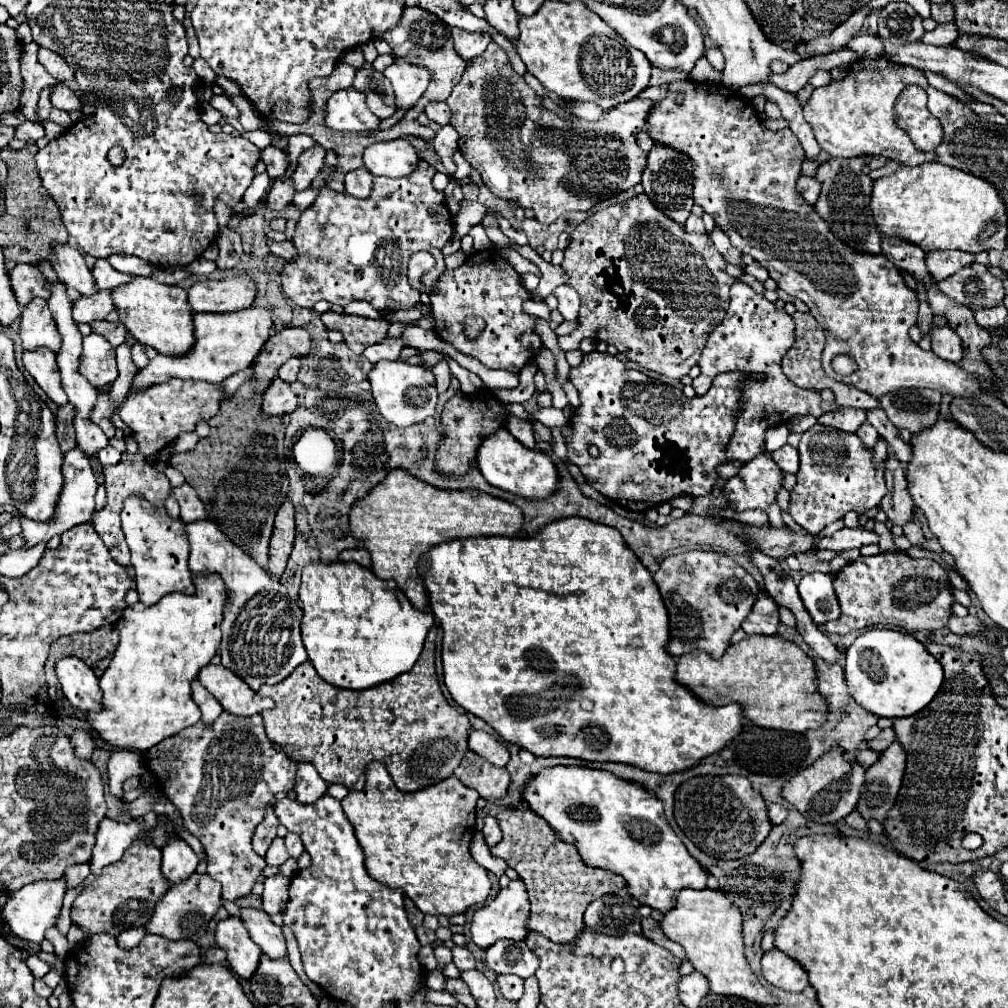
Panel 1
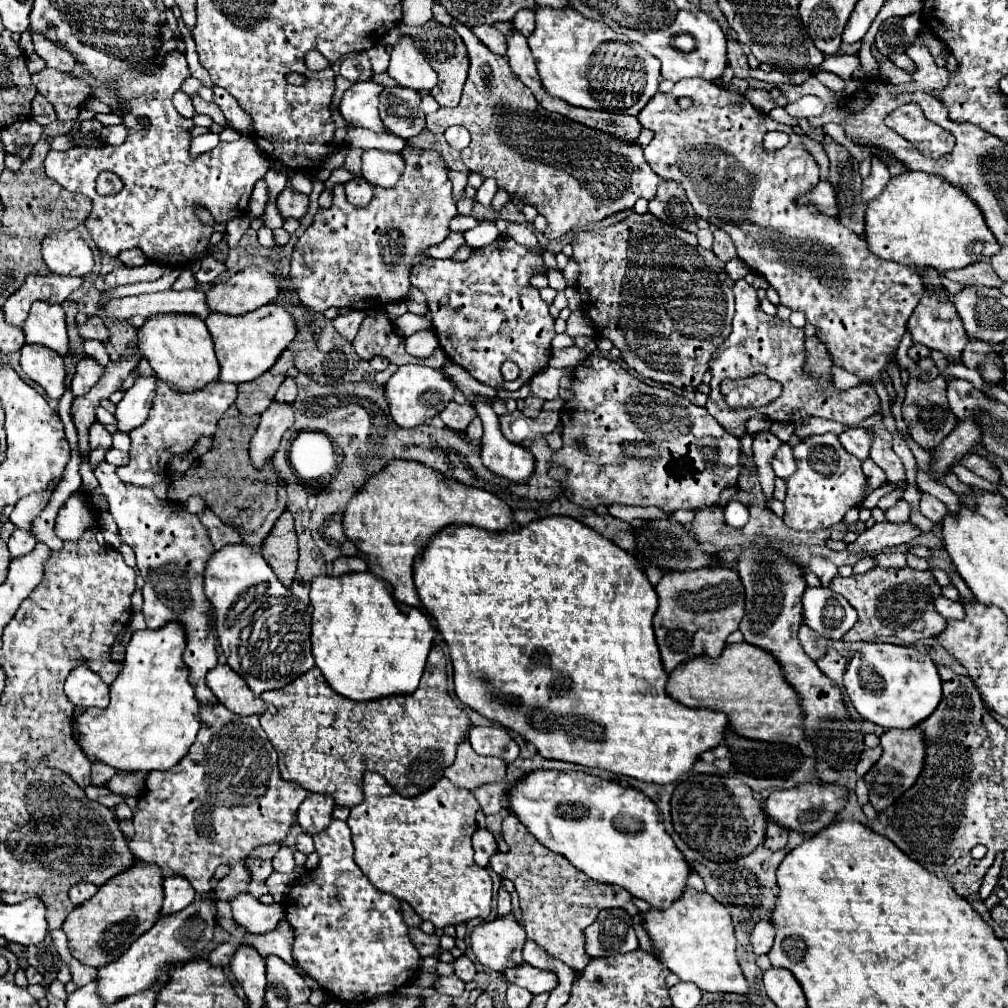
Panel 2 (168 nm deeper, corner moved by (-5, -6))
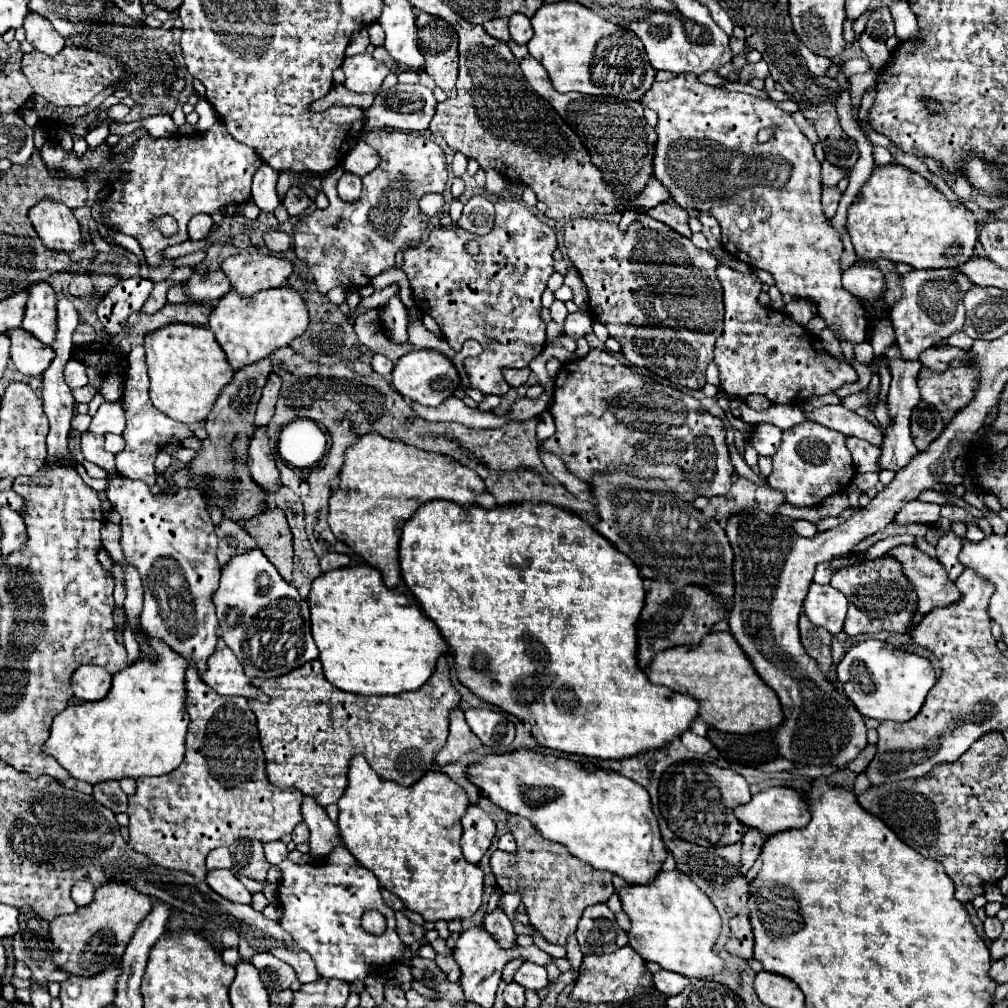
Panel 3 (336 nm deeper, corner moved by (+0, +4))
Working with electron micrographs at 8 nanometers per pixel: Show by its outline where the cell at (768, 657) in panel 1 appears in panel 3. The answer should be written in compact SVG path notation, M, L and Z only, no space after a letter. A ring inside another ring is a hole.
M729 631L709 633L699 645L665 649L653 657L649 681L665 685L677 693L691 695L699 701L699 717L723 733L757 733L783 725L783 709L779 697L753 669L753 663L737 645Z

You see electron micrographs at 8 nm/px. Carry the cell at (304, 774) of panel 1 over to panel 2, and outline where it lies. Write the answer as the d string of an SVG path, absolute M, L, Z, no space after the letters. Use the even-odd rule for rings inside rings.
M308 795L298 809L298 823L308 835L320 833L332 823L332 811L334 803L330 803L330 799L322 799L322 795Z

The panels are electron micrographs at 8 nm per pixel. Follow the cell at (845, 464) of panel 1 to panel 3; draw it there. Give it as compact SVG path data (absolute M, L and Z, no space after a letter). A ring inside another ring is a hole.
M805 421L783 433L781 447L773 455L773 471L767 483L773 491L785 495L785 501L793 507L815 507L825 497L843 491L855 477L855 467L845 447L845 435L815 421Z

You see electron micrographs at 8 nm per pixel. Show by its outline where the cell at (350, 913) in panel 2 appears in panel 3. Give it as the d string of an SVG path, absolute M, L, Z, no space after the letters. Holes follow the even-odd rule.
M343 843L337 845L325 859L311 861L307 865L283 861L279 869L283 871L283 881L279 887L279 905L283 907L283 917L279 923L293 937L293 941L297 941L297 945L301 945L301 949L305 949L311 955L323 979L341 979L345 983L365 981L369 975L377 975L395 965L399 957L405 953L405 945L395 931L395 911L383 903L377 877L369 869L359 865ZM369 909L377 909L385 915L387 929L383 935L371 935L363 931L361 915Z

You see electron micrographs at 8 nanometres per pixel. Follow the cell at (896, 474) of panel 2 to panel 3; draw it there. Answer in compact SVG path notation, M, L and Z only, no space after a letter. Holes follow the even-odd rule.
M843 405L819 407L813 413L807 413L807 417L811 421L817 421L817 423L821 423L821 425L825 425L829 429L835 429L835 431L839 431L843 435L865 439L865 441L869 441L871 445L877 445L877 447L881 447L881 441L885 437L883 431L877 425L873 425L865 417L857 415L855 411L845 409Z

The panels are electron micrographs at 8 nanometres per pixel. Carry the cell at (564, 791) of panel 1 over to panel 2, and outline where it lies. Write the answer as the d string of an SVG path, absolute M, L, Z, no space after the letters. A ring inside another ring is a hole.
M536 769L510 787L508 805L520 819L520 823L546 849L570 859L570 863L578 871L584 871L588 877L602 883L618 885L626 889L632 897L648 901L652 907L670 907L670 903L680 897L686 887L690 865L684 861L684 855L666 833L660 821L658 807L642 791L620 787L620 783L592 777L584 771Z

